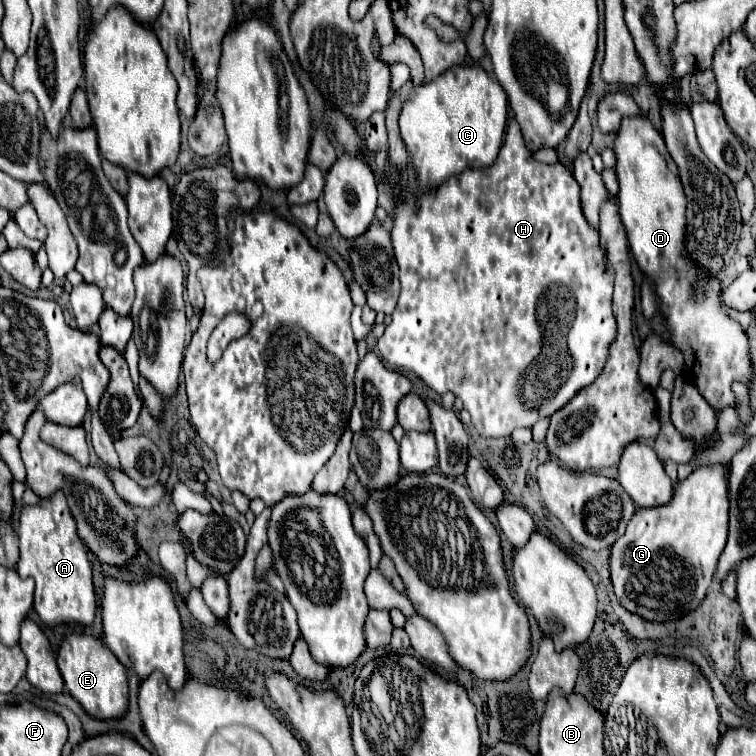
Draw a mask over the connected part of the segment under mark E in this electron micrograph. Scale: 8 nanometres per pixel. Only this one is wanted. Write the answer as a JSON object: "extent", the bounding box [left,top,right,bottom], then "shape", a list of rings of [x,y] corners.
{"extent":[57,634,129,720],"shape":[[[67,634],[63,640],[57,664],[65,680],[67,692],[83,706],[83,710],[97,720],[123,718],[129,708],[129,686],[125,666],[107,650],[107,646],[89,634]]]}

